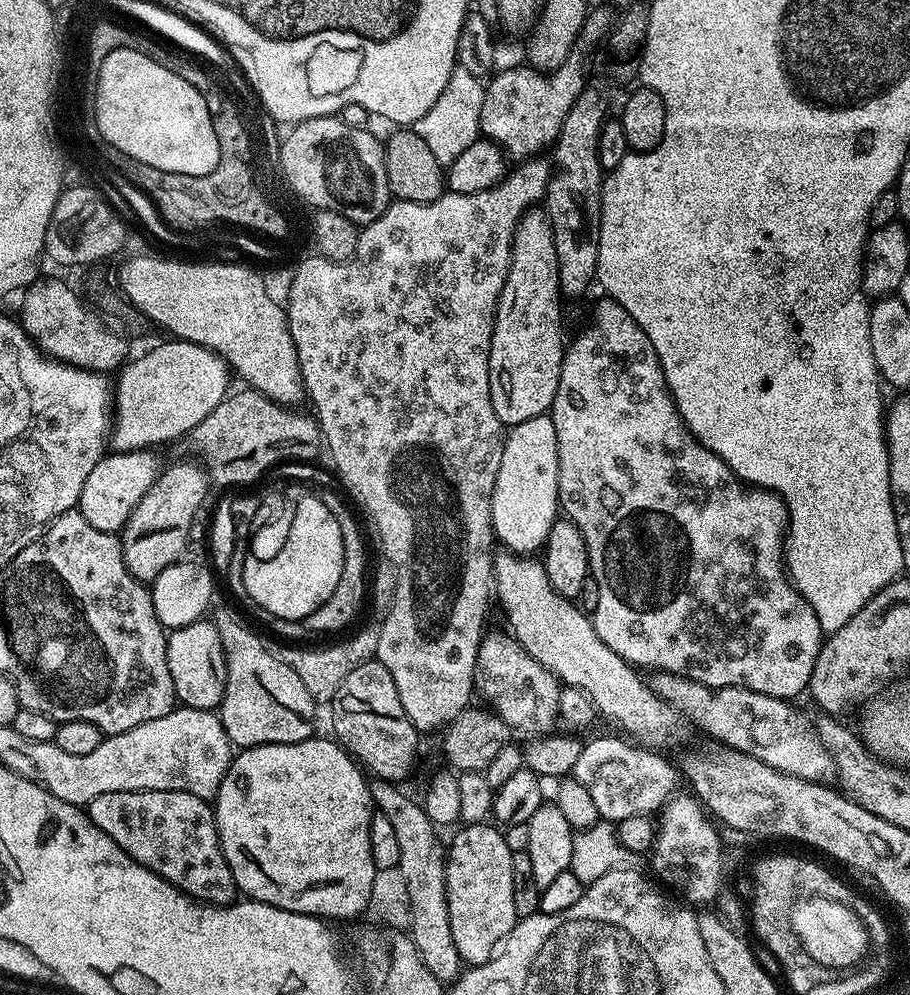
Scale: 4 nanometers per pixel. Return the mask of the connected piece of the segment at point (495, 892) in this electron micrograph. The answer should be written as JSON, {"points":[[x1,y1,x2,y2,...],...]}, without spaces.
{"points":[[491,823,470,824,461,827,461,832,449,843,446,848,446,863,444,865,444,877,446,878,446,902,448,903,448,913,450,914,450,934,454,934,454,946,458,946,458,954,465,965,475,966,484,964,493,959,494,953,503,945,504,939,512,933,512,927,517,922,517,914,514,910,514,882,512,881,512,852,506,846,503,831]]}

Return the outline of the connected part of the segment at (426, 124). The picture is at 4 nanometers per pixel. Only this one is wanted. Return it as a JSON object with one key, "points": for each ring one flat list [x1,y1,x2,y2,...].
{"points":[[458,64,452,69,447,84,442,94,438,96,438,100,434,102,434,106,412,125,413,131,426,142,429,149,433,151,434,158,437,158,440,164,447,166,454,163,466,147,479,139,484,90,483,81,469,72,468,68]]}

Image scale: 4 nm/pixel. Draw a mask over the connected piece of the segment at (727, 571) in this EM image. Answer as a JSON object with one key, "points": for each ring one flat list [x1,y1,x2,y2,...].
{"points":[[603,299,597,302,588,329,573,344,571,341,565,347,550,409,554,434,558,438,560,508,563,515,578,526,586,542,591,579,598,582,598,606,590,616,598,638,602,638,602,642,606,642,614,654,641,669,678,674,711,688,749,688,758,694,791,701,792,696,798,695,800,691,803,693,808,687,814,662,820,653,822,633,810,602,806,602,803,594,796,589,786,567,788,508,784,505,784,499,767,488,757,488,739,480,730,466,722,462,722,458,718,458,696,439,676,408,676,399,668,389,660,359,650,338,617,300]]}

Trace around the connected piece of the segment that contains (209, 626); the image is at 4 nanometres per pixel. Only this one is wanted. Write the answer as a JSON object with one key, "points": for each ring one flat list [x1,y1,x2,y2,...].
{"points":[[201,618,193,624,171,629,167,637,166,666,170,666,170,678,174,682,177,701,185,708,219,709,228,675,222,638,215,623,211,619,208,621,208,618]]}

